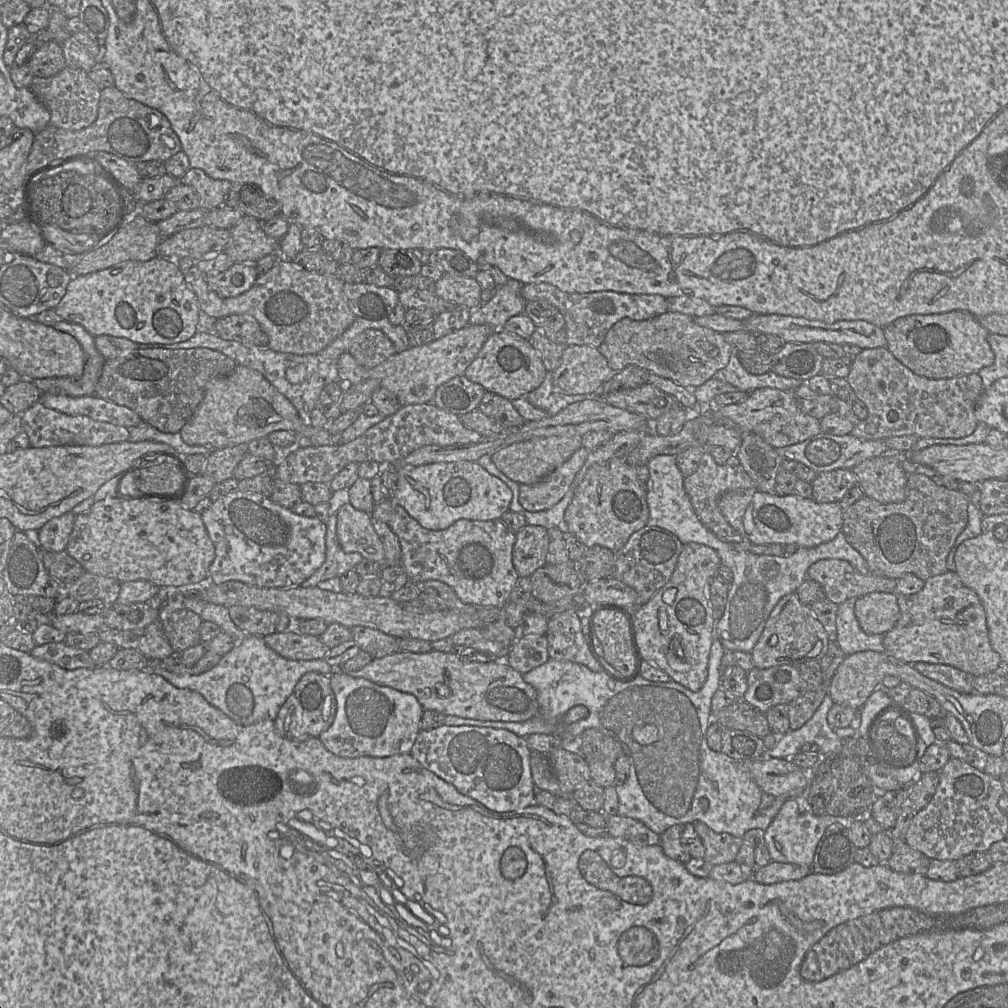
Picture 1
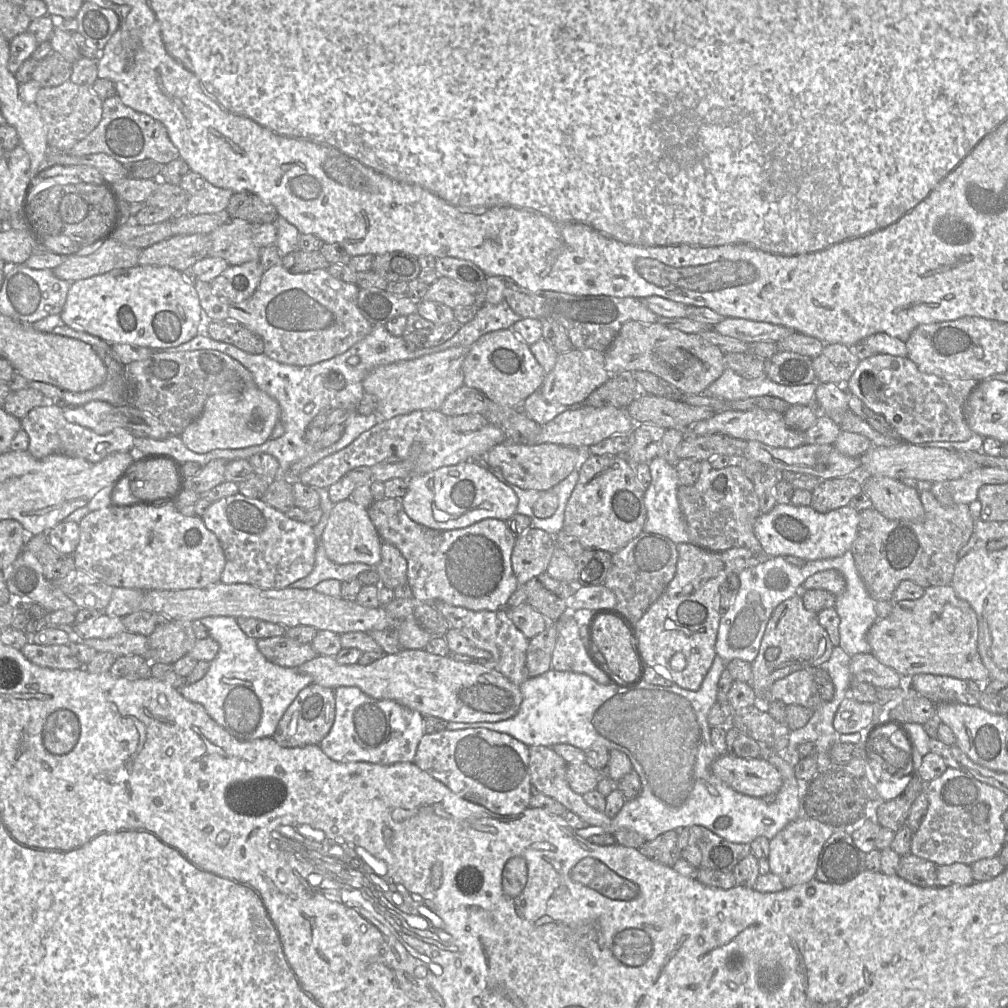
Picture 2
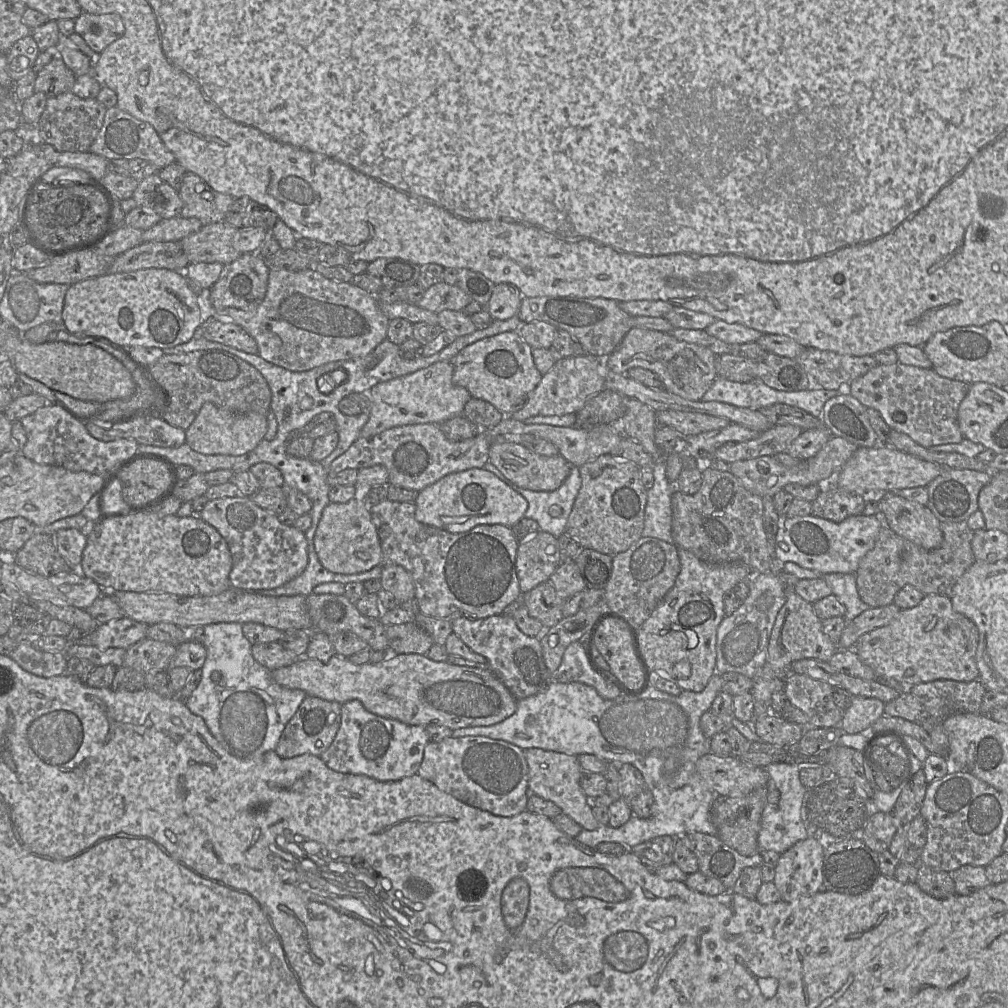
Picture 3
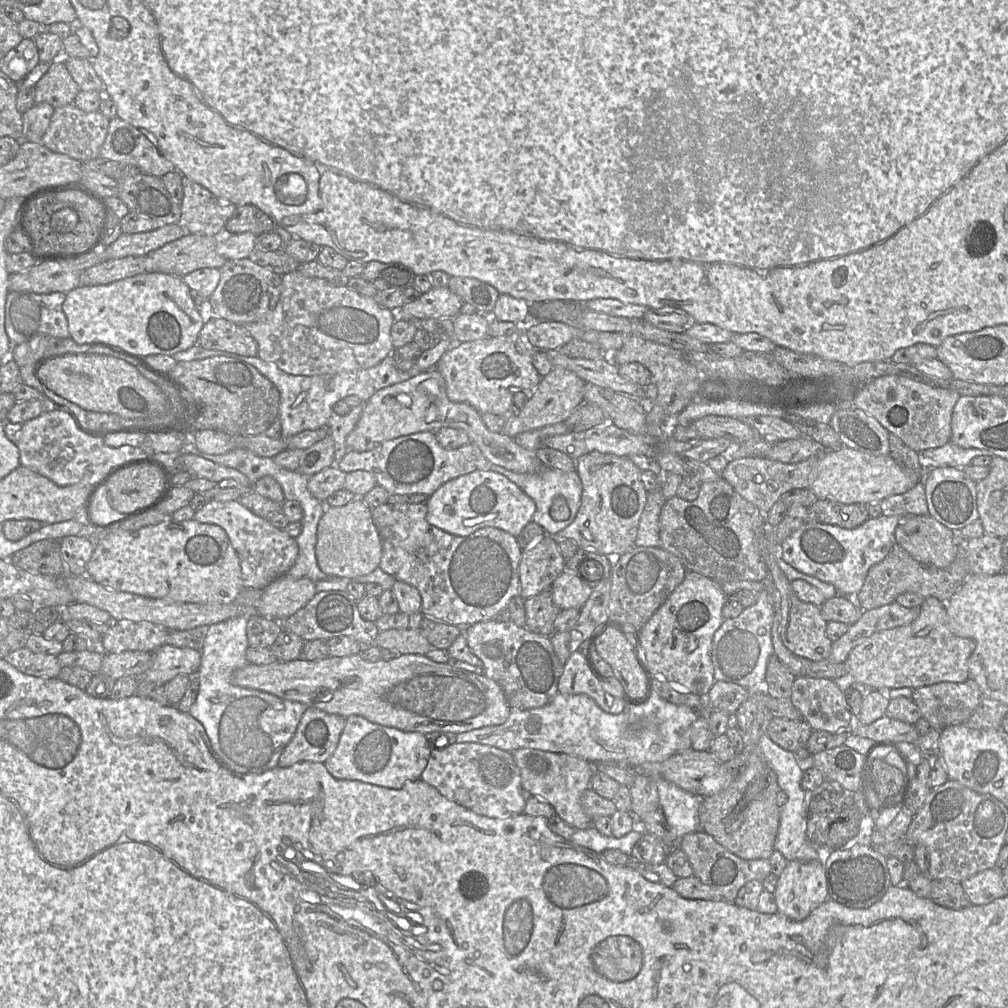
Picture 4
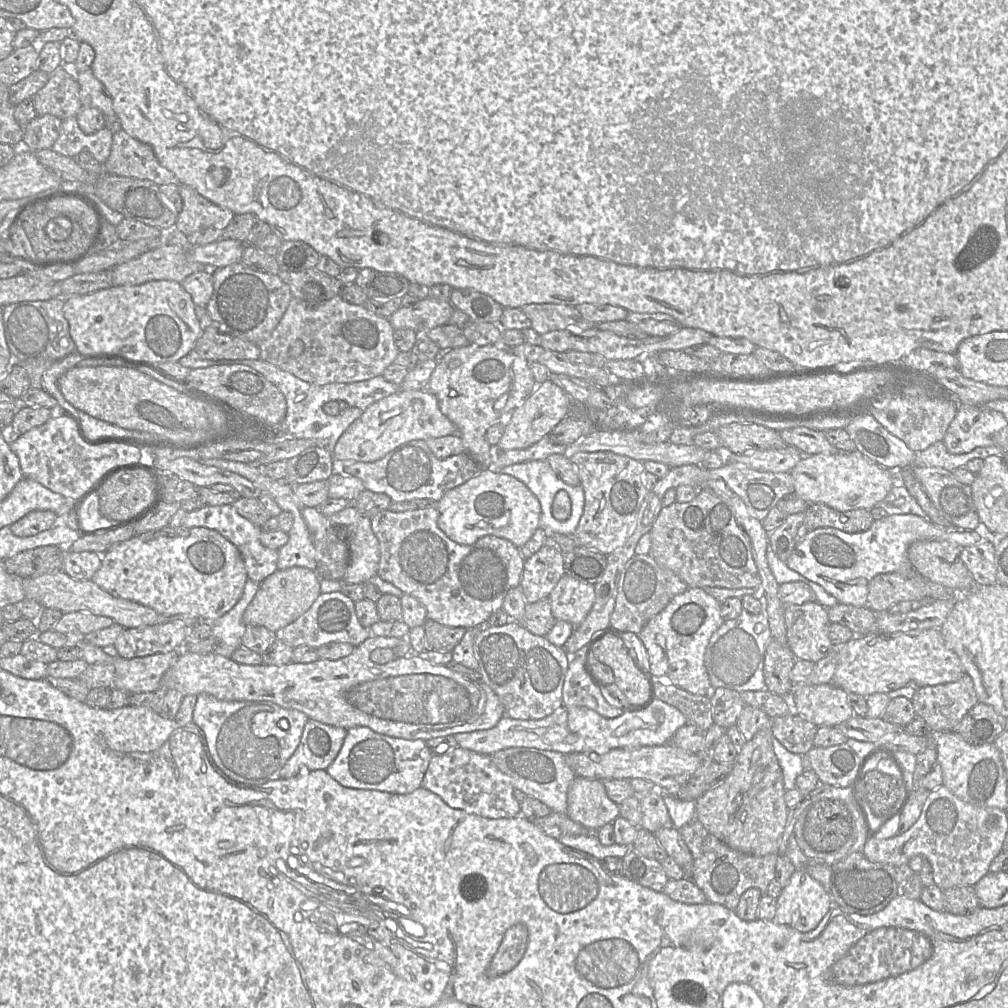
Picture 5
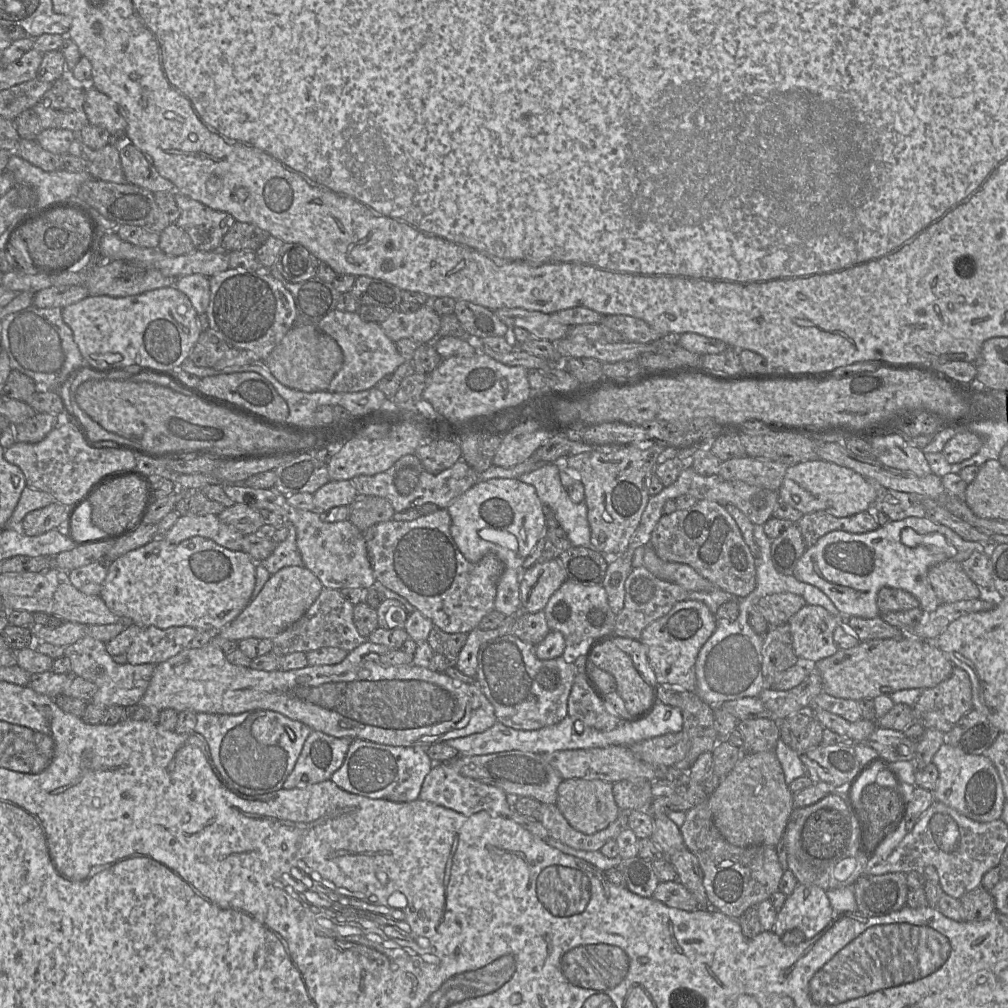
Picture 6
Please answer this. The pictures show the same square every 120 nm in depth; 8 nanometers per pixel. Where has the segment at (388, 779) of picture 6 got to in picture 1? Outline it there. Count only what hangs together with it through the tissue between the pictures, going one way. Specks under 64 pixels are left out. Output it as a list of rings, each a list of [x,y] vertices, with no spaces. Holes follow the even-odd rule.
[[[334,669],[330,679],[337,711],[333,723],[318,736],[329,752],[343,758],[359,758],[389,757],[411,751],[424,712],[415,696],[350,676],[342,669]]]

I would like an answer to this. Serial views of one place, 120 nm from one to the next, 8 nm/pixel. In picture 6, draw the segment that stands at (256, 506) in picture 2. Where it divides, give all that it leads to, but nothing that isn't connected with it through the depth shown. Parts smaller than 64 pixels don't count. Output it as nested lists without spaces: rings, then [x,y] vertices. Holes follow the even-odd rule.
[[[207,514],[180,516],[163,537],[171,544],[178,544],[186,539],[200,536],[233,551],[242,551],[242,540],[245,537],[234,527],[223,523],[218,515]]]

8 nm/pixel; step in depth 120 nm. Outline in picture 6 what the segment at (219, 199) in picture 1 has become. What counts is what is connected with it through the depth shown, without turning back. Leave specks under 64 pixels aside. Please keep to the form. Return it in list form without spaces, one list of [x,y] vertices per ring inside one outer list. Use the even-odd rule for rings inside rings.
[[[174,192],[174,196],[180,208],[175,224],[189,235],[195,248],[199,251],[221,249],[222,240],[236,222],[235,218],[179,192]]]

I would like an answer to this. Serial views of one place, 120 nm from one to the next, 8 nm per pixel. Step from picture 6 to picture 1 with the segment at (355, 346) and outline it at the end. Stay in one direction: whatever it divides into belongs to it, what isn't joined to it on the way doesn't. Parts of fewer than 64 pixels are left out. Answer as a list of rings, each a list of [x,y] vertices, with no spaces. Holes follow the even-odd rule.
[[[280,259],[268,272],[258,276],[248,291],[236,297],[221,297],[212,291],[196,264],[184,274],[184,279],[196,294],[201,311],[214,319],[234,314],[254,317],[268,335],[268,347],[275,352],[320,353],[356,319],[339,277],[307,270],[293,260]]]

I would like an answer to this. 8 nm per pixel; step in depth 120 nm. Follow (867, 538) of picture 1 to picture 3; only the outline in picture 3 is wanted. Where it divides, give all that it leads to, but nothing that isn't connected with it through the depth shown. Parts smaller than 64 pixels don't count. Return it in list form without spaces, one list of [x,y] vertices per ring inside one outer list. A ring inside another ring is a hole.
[[[967,521],[941,522],[943,542],[940,547],[925,550],[899,536],[887,525],[879,531],[874,547],[860,560],[855,573],[856,586],[861,600],[870,608],[893,603],[895,595],[905,586],[912,585],[924,595],[937,594],[950,597],[962,575],[976,561],[972,552],[972,531]]]

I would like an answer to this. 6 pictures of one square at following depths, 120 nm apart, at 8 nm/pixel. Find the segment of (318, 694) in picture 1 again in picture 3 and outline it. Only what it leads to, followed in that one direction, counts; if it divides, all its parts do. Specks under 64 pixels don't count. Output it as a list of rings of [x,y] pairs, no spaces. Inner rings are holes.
[[[306,696],[294,716],[286,724],[275,752],[281,758],[303,754],[320,756],[331,745],[341,723],[341,705],[338,702]]]

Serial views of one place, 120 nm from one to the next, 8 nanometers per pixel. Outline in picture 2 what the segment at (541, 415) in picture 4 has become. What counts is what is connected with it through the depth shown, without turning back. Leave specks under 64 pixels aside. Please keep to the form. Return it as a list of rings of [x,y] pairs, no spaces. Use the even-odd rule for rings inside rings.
[[[572,349],[560,353],[553,370],[545,375],[540,391],[552,404],[573,405],[584,403],[587,397],[606,383],[611,375],[605,369],[604,353],[594,349]]]

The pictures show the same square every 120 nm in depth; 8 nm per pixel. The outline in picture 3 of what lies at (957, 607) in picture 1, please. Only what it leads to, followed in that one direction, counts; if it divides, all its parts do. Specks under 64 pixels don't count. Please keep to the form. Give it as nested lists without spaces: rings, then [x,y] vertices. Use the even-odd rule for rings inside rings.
[[[929,594],[925,595],[921,602],[909,609],[900,610],[897,617],[889,624],[871,630],[860,636],[854,646],[854,650],[861,659],[861,661],[873,669],[879,679],[893,679],[900,683],[907,683],[916,685],[919,683],[931,682],[935,680],[955,680],[960,682],[969,682],[973,680],[979,680],[980,674],[976,663],[976,651],[979,642],[979,632],[976,625],[966,616],[956,612],[952,607],[952,602],[949,596]]]

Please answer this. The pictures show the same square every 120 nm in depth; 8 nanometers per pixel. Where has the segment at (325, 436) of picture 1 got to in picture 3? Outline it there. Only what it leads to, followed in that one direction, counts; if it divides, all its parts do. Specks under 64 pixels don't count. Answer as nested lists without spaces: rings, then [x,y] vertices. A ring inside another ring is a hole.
[[[210,402],[203,404],[198,415],[185,431],[186,444],[205,455],[240,456],[252,451],[264,439],[267,432],[267,416],[256,412],[234,414],[220,409]]]

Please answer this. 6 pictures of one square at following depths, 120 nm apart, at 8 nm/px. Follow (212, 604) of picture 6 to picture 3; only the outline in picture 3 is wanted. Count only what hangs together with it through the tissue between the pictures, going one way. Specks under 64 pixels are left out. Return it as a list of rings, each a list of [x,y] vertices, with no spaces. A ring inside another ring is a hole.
[[[154,511],[137,513],[124,517],[107,518],[102,516],[92,526],[87,534],[87,544],[83,551],[82,561],[78,571],[87,578],[95,581],[104,591],[131,591],[131,592],[165,592],[179,596],[213,596],[231,588],[229,574],[232,569],[232,557],[226,540],[211,525],[200,517],[179,517],[175,515],[158,515]]]

